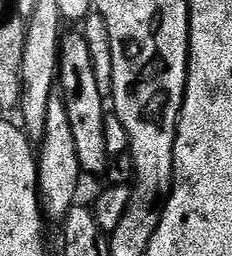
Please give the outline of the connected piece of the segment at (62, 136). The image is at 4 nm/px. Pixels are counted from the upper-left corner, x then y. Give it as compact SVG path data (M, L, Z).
M60 92L51 95L51 103L47 103L47 131L45 138L39 142L39 156L37 159L37 192L41 198L41 208L44 216L57 223L64 222L65 217L78 204L77 188L81 185L83 174L79 167L79 155L75 151L75 134L71 132L71 118L67 115L67 103Z

